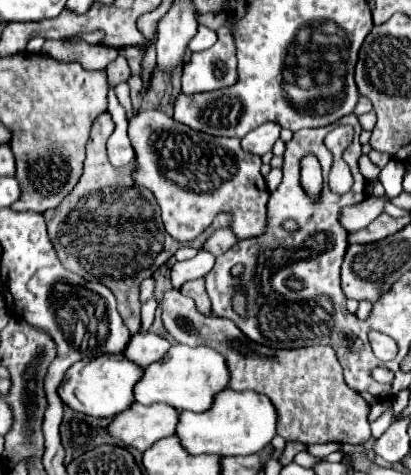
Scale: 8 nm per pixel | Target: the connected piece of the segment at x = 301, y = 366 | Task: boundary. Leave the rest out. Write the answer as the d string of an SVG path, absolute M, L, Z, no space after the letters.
M170 289L162 295L162 321L168 333L190 347L212 347L226 357L232 379L230 389L262 391L278 411L278 435L284 441L314 443L350 443L360 445L370 439L368 403L360 393L350 389L342 375L342 365L332 347L302 347L302 349L272 349L250 341L230 319L202 315L190 297Z

